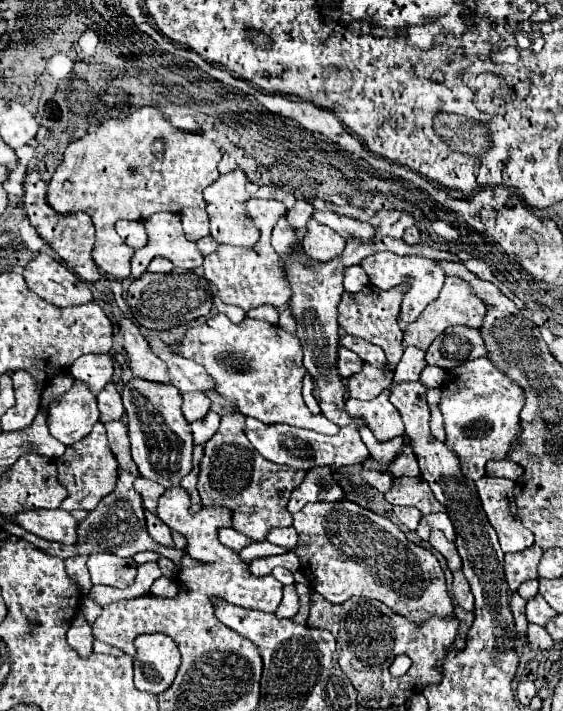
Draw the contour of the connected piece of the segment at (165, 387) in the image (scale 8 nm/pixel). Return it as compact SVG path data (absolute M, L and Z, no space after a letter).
M133 376L125 384L121 396L129 422L131 452L139 474L147 480L163 484L165 488L179 486L181 478L191 472L193 456L191 428L181 414L181 392L171 384L153 384L151 380L139 380Z

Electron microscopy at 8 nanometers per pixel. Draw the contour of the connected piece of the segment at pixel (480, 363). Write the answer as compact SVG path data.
M477 358L467 364L461 364L447 372L447 380L443 384L443 394L439 402L439 410L445 420L445 444L459 456L461 472L467 480L479 480L485 476L485 464L489 460L503 460L509 446L513 444L519 430L519 412L523 408L525 396L523 390L513 384L503 372L499 372L487 358Z

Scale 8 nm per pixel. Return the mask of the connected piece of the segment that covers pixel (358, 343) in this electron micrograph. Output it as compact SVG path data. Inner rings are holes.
M341 336L341 346L357 352L365 362L373 364L373 366L383 366L385 364L385 353L377 344L369 344L365 340L353 338L353 336Z

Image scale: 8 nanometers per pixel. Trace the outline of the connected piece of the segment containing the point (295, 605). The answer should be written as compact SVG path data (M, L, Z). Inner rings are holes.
M285 586L283 600L281 600L275 616L279 616L279 618L291 618L291 616L297 614L297 610L299 610L299 600L297 600L295 586Z

